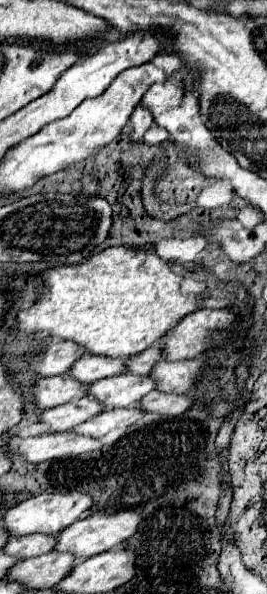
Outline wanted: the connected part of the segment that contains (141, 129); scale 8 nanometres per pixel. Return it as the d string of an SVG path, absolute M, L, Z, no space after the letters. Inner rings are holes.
M136 106L130 122L134 124L134 132L130 134L132 140L142 140L144 132L150 128L152 124L152 118L150 118L150 110L142 110L142 106Z

